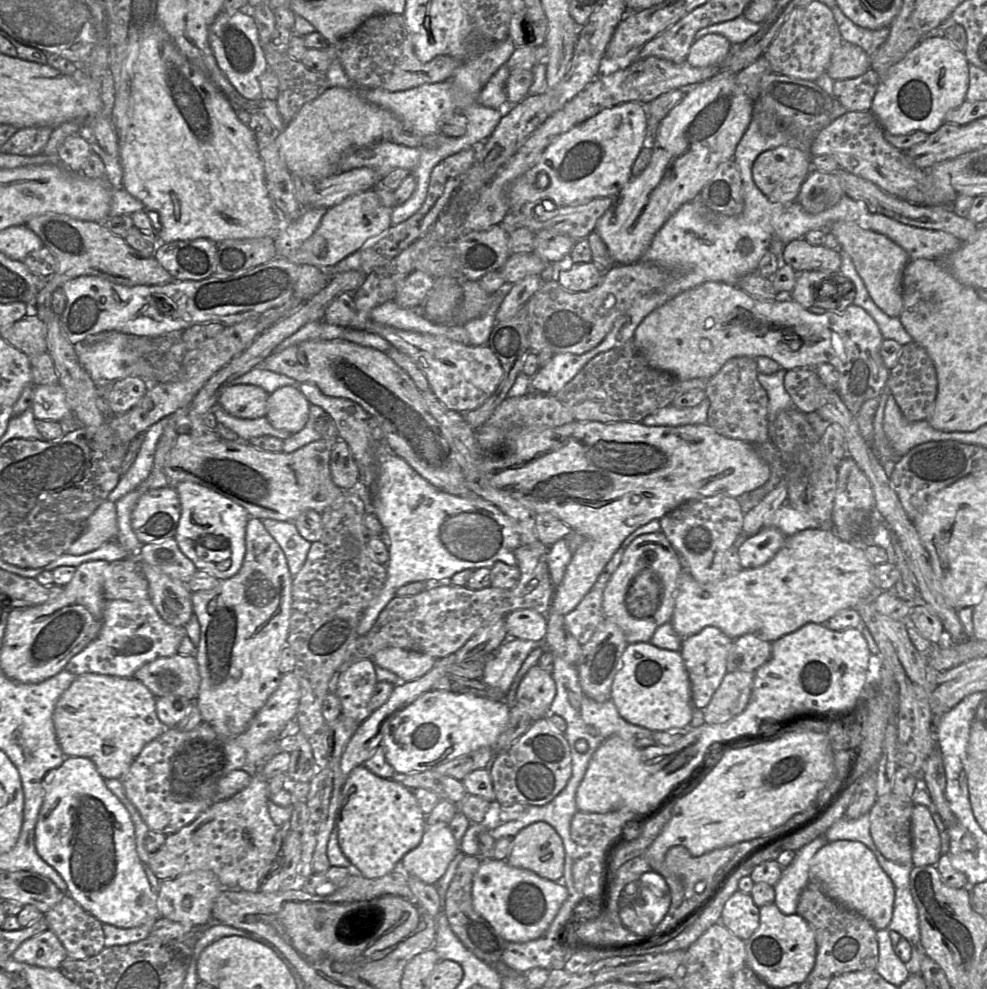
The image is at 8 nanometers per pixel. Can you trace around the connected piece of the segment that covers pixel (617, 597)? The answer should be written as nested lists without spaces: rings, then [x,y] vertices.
[[[662,531],[638,536],[624,550],[620,565],[604,588],[602,597],[604,618],[619,626],[628,644],[649,642],[658,627],[671,621],[679,579],[684,571],[678,552]]]

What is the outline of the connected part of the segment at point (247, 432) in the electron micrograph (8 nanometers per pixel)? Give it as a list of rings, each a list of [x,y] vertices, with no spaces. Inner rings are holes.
[[[216,404],[212,411],[217,423],[236,433],[238,438],[245,442],[264,435],[275,436],[282,440],[292,435],[286,430],[274,428],[265,416],[253,419],[234,417],[228,414],[219,404]]]

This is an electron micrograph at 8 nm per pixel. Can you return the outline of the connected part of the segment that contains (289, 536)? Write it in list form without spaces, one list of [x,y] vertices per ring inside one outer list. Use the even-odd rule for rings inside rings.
[[[265,518],[262,522],[284,551],[289,571],[294,577],[304,565],[312,543],[299,534],[294,521]]]

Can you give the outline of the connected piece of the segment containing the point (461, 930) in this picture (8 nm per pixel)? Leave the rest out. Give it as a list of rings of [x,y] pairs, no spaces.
[[[466,855],[456,869],[456,873],[447,889],[445,896],[444,911],[448,918],[451,929],[460,941],[476,957],[488,964],[495,964],[501,961],[501,956],[507,945],[504,940],[492,927],[492,925],[481,917],[473,907],[472,884],[473,878],[481,863],[479,856]]]

